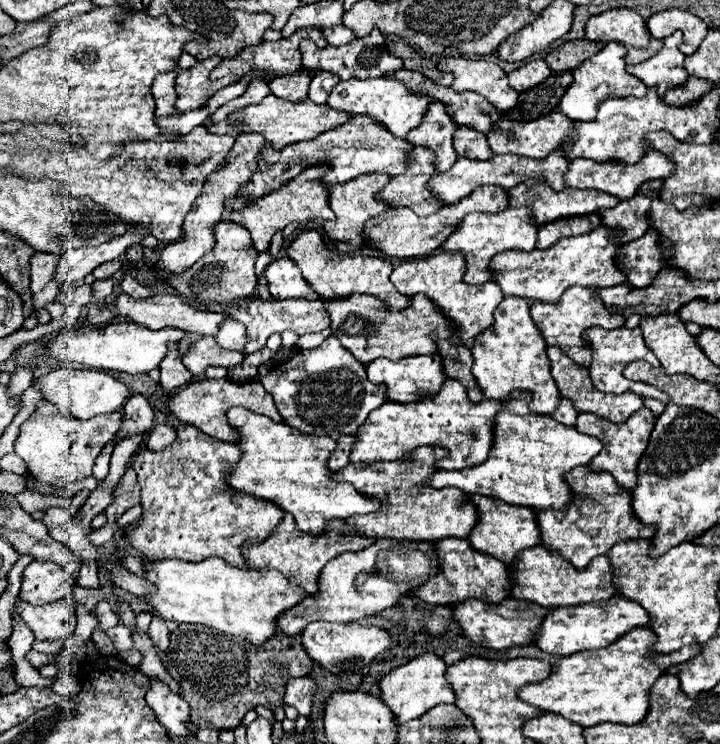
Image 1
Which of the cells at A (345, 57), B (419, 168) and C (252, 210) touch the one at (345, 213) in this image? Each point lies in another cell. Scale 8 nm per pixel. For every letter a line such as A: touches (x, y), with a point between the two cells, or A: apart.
A: apart
B: touches (378, 191)
C: touches (328, 207)

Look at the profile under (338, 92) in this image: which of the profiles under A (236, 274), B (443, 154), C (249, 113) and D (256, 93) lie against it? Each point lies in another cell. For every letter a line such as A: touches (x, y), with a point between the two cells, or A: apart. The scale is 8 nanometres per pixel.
A: apart
B: touches (420, 120)
C: touches (336, 110)
D: apart

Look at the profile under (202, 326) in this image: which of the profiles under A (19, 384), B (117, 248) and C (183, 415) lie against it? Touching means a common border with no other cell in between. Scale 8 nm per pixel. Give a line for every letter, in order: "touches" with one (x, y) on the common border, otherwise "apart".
A: apart
B: apart
C: apart

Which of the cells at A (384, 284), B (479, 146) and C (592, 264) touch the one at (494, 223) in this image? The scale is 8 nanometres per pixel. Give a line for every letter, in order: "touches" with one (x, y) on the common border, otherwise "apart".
A: apart
B: apart
C: touches (505, 251)

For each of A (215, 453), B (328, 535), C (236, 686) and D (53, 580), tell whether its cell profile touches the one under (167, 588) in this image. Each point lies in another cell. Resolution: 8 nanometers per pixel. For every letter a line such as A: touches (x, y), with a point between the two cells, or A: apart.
A: touches (201, 561)
B: touches (283, 574)
C: touches (229, 633)
D: apart

